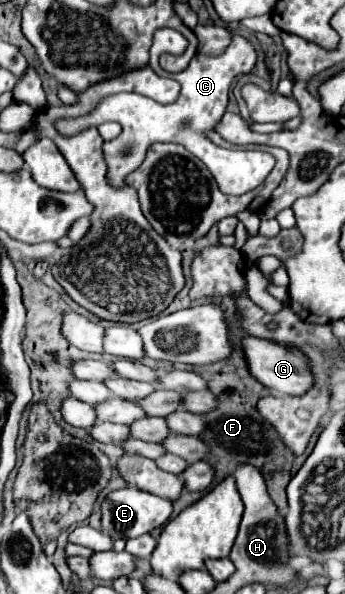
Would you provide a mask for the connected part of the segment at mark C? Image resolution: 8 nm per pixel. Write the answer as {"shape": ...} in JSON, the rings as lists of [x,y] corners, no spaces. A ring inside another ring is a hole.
{"shape":[[[233,35],[233,43],[227,47],[227,51],[219,57],[209,57],[209,55],[201,55],[197,53],[189,67],[185,71],[175,73],[174,80],[181,84],[181,94],[179,99],[171,105],[161,105],[155,103],[147,97],[141,95],[133,95],[133,93],[117,93],[117,95],[107,95],[103,97],[97,107],[93,111],[89,111],[83,117],[71,117],[71,119],[57,119],[55,121],[55,129],[61,135],[77,135],[79,131],[85,131],[87,127],[97,127],[99,123],[105,121],[117,121],[123,125],[123,131],[117,139],[105,143],[103,151],[105,151],[105,161],[109,167],[109,181],[115,187],[125,185],[125,175],[135,171],[147,153],[147,147],[151,143],[163,141],[163,143],[181,143],[185,145],[195,157],[199,157],[209,171],[213,173],[219,189],[227,195],[243,195],[255,187],[259,187],[265,177],[271,173],[275,159],[269,153],[263,151],[231,151],[231,149],[221,149],[217,145],[213,145],[203,133],[213,129],[215,123],[221,119],[221,115],[225,113],[227,101],[229,101],[229,89],[231,83],[237,75],[241,73],[249,73],[255,65],[255,51],[253,45],[239,37]],[[123,141],[125,141],[125,155],[123,155]]]}

